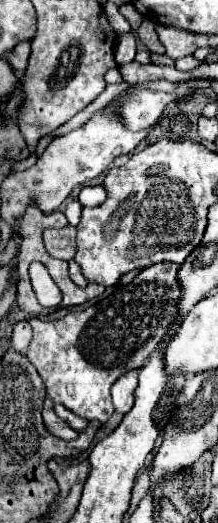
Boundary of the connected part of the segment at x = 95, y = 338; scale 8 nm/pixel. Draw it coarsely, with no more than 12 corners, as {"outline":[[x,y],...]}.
{"outline":[[179,266],[143,268],[59,320],[31,318],[47,394],[105,424],[111,386],[159,348]]}

